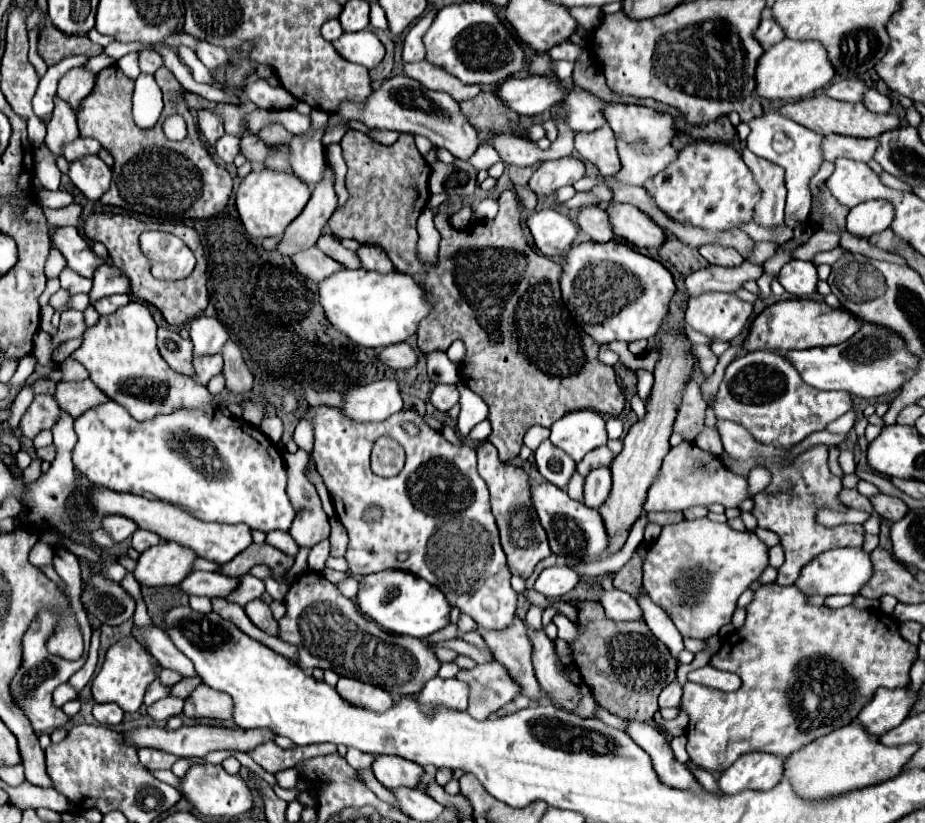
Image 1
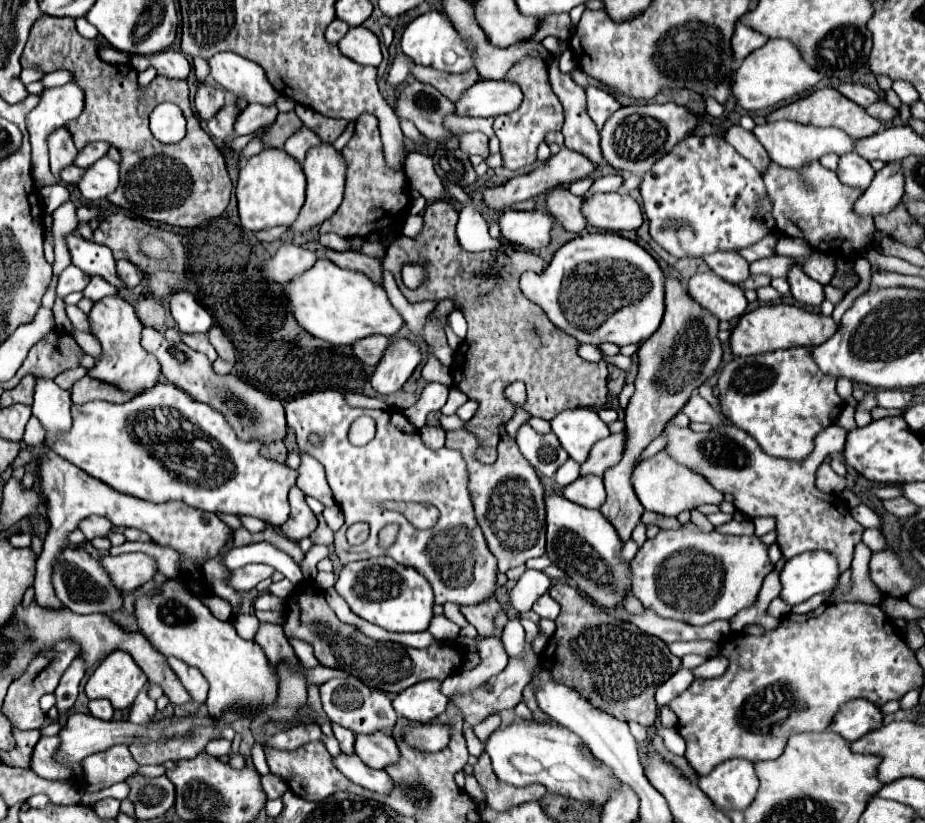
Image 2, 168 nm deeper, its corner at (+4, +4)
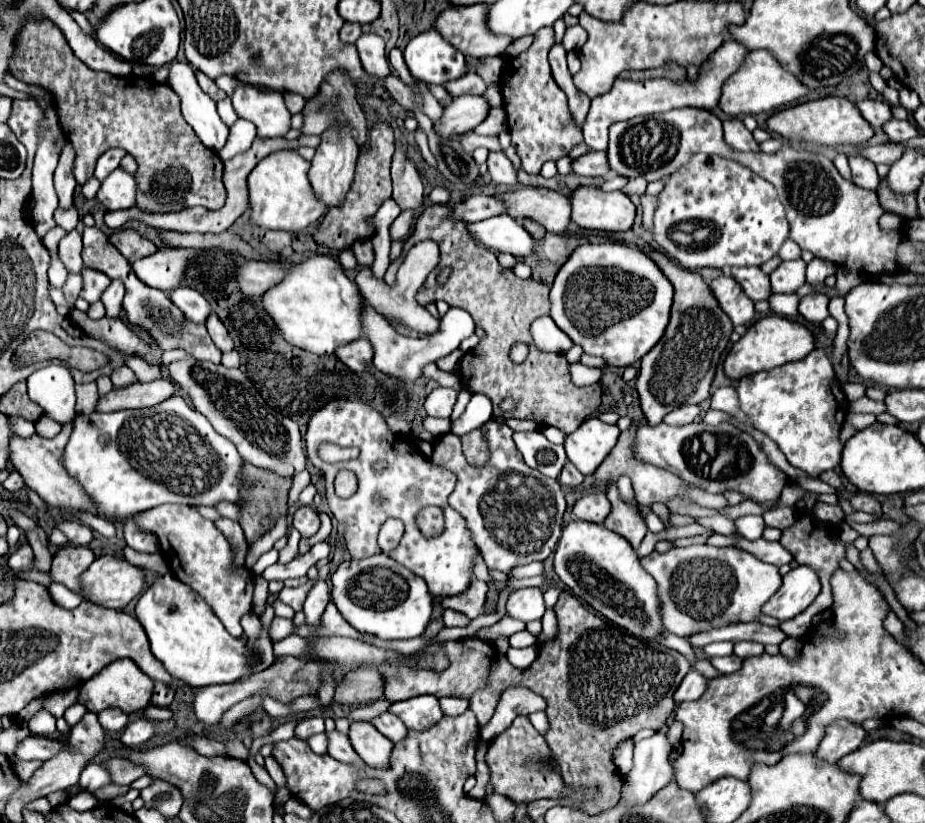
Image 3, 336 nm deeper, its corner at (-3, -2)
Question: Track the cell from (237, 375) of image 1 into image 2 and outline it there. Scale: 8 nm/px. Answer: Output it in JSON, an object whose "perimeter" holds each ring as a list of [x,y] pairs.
{"perimeter":[[[212,326],[212,332],[208,332],[208,338],[210,338],[210,344],[216,348],[218,356],[230,364],[236,364],[236,352],[234,352],[234,346],[232,342],[224,336],[224,332],[218,328],[218,326]]]}

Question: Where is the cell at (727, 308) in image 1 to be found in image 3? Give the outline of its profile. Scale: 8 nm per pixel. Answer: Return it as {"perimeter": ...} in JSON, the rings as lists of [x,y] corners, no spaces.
{"perimeter":[[[719,276],[711,282],[711,290],[723,312],[733,320],[733,326],[747,324],[755,316],[753,302],[743,294],[743,288],[731,276]]]}

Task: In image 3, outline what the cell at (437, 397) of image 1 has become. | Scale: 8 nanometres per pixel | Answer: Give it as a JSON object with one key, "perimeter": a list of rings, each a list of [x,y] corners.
{"perimeter":[[[435,388],[427,400],[425,400],[425,410],[427,416],[433,418],[449,418],[453,412],[453,404],[457,400],[457,390],[453,388]]]}

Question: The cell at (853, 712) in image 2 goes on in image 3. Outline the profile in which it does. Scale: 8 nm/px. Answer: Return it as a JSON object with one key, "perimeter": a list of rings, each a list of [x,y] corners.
{"perimeter":[[[833,722],[825,730],[825,734],[823,734],[823,738],[815,750],[815,756],[835,764],[845,754],[857,750],[861,746],[863,738],[865,738],[865,730],[859,724]]]}

